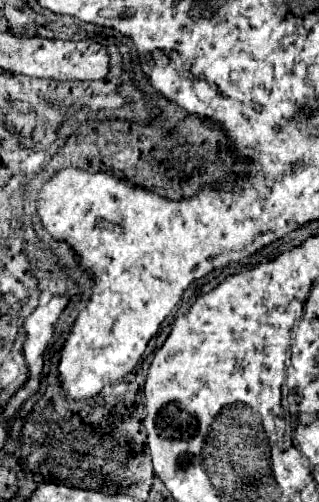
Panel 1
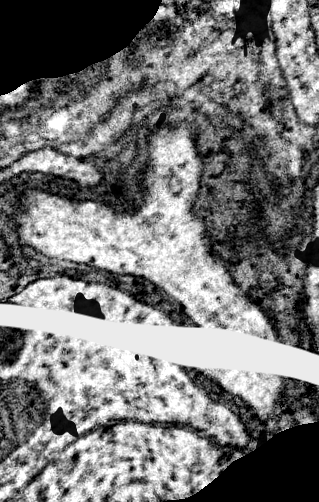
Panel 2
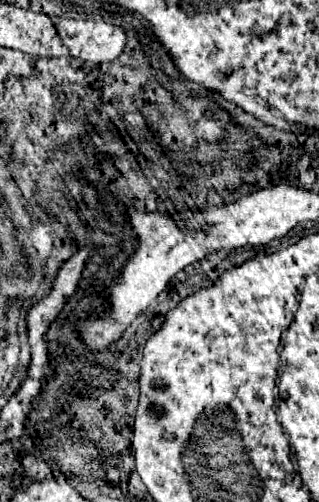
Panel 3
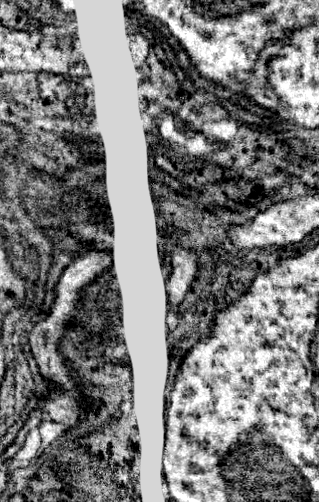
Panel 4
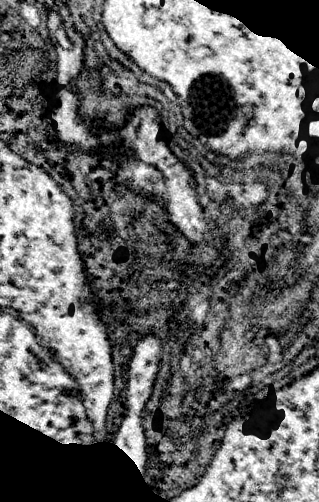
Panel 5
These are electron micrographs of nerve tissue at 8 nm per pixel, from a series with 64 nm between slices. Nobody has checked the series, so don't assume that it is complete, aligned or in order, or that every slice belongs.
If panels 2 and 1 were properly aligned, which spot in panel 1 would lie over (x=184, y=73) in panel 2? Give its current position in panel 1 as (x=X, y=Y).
(x=16, y=166)

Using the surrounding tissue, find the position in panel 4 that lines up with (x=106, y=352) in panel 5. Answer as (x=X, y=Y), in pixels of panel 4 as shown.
(x=299, y=262)

